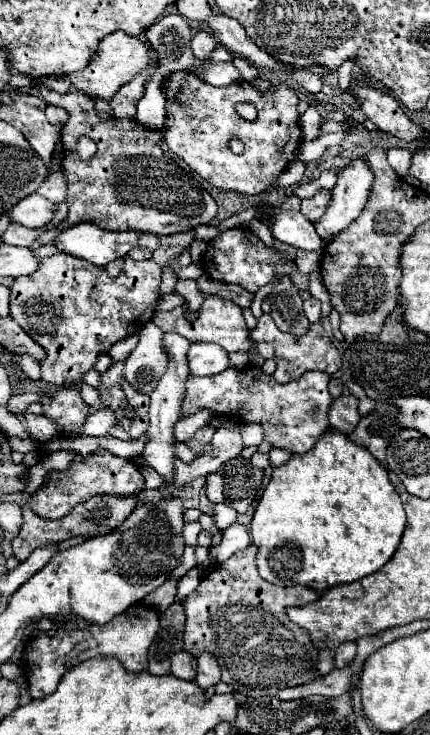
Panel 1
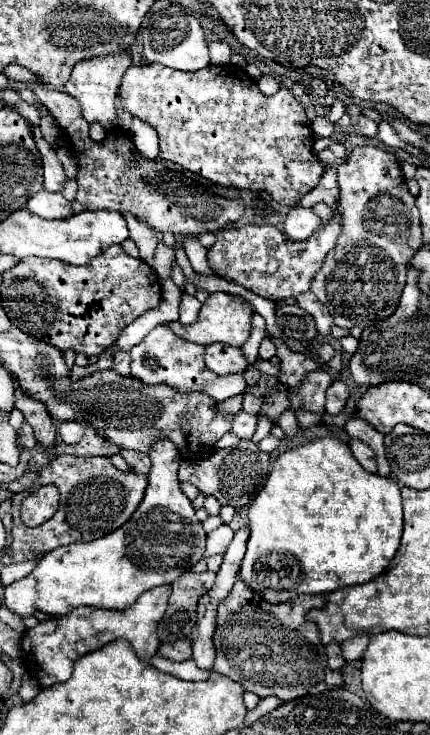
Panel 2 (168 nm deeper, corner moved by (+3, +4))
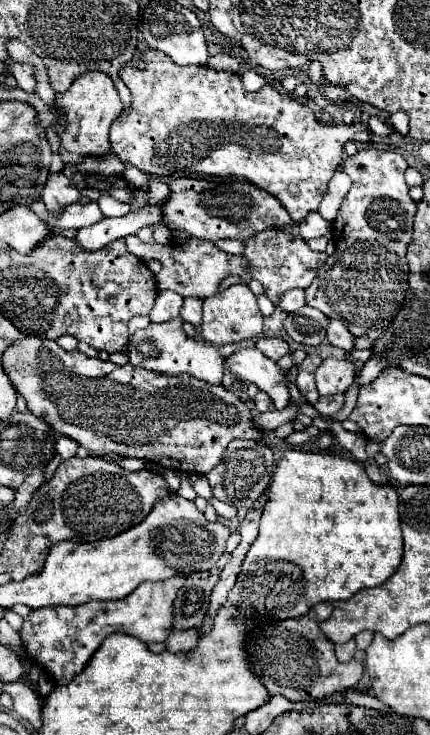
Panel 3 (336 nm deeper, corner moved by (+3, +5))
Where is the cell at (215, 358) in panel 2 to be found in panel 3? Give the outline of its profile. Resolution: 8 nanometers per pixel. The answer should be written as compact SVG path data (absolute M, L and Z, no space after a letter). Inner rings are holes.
M240 349L232 357L228 357L228 367L232 375L242 383L254 383L260 391L264 391L276 409L284 409L290 401L288 393L288 373L282 371L276 361L264 357L258 349Z

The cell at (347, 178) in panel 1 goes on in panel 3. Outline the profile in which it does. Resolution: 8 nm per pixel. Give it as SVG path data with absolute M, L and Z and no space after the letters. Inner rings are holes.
M282 229L260 231L254 237L250 237L248 241L244 241L244 245L246 245L244 255L250 261L248 269L250 269L252 277L266 287L266 295L272 303L278 303L282 293L288 289L294 289L294 287L306 289L314 281L318 267L324 265L324 261L328 259L326 253L316 253L316 251L308 249L304 239L294 237L292 233L282 231Z

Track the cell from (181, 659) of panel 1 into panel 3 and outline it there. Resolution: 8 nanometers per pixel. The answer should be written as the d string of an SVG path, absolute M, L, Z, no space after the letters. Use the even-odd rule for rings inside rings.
M188 629L188 631L170 631L166 637L164 645L170 653L188 653L196 647L198 641L198 629Z

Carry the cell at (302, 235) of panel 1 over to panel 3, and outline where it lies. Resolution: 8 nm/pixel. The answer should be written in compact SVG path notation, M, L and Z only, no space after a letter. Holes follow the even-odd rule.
M310 213L306 219L302 219L300 223L298 223L298 227L300 227L300 235L302 235L302 239L304 241L308 241L308 239L318 239L318 237L330 237L330 227L332 227L332 223L330 221L326 221L326 219L322 219L320 217L320 213Z

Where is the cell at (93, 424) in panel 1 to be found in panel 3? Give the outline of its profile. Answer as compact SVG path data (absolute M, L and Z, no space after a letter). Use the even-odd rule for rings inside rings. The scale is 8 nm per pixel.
M58 437L56 441L56 451L58 455L66 461L66 459L72 459L76 455L76 449L78 449L78 443L72 441L72 439L66 439L66 437Z

